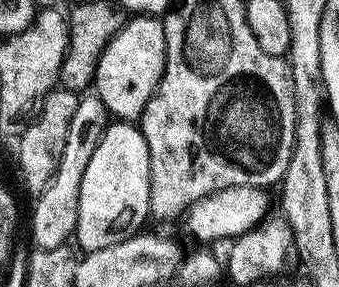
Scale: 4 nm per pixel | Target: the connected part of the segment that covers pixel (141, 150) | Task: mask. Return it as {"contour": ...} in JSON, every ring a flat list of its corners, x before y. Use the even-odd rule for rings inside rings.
{"contour":[[131,121,108,122,97,149,93,149,85,177,81,177,74,242,79,242,84,247,82,250,90,253,131,238,151,215,150,192,149,149,142,130]]}

